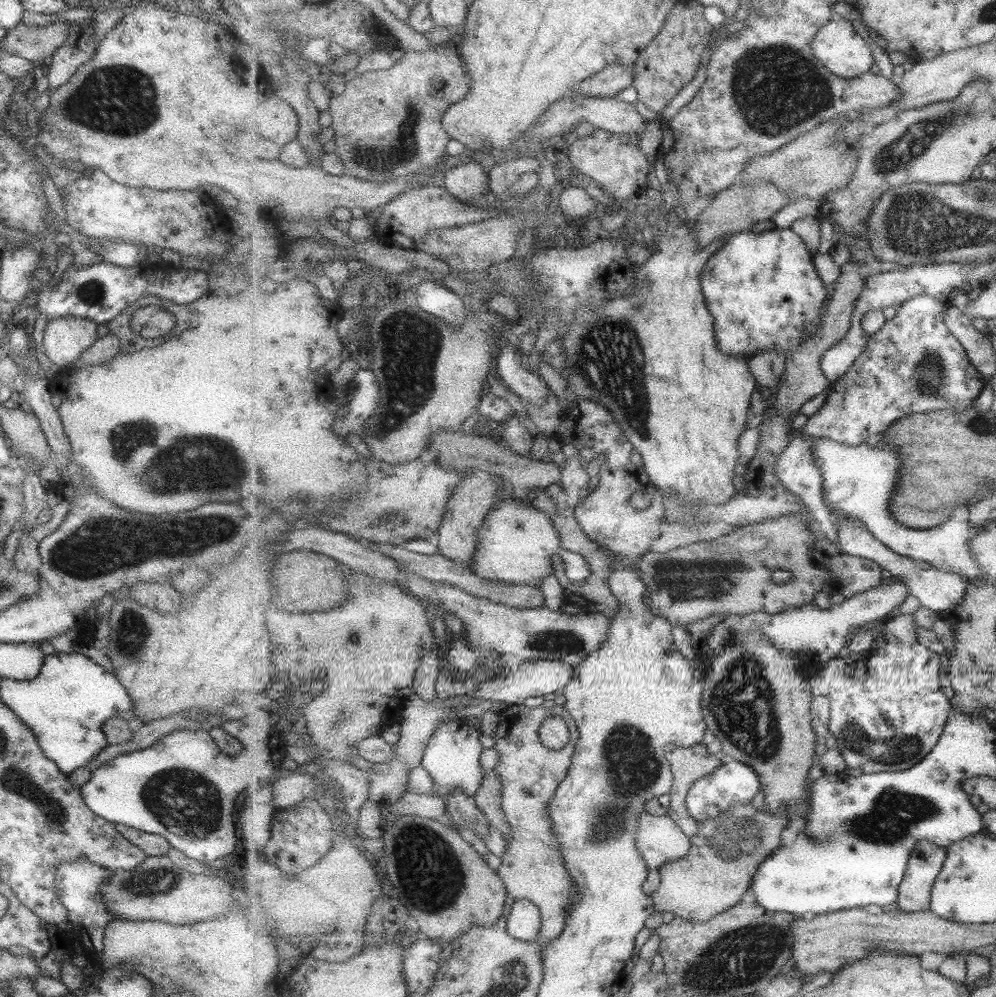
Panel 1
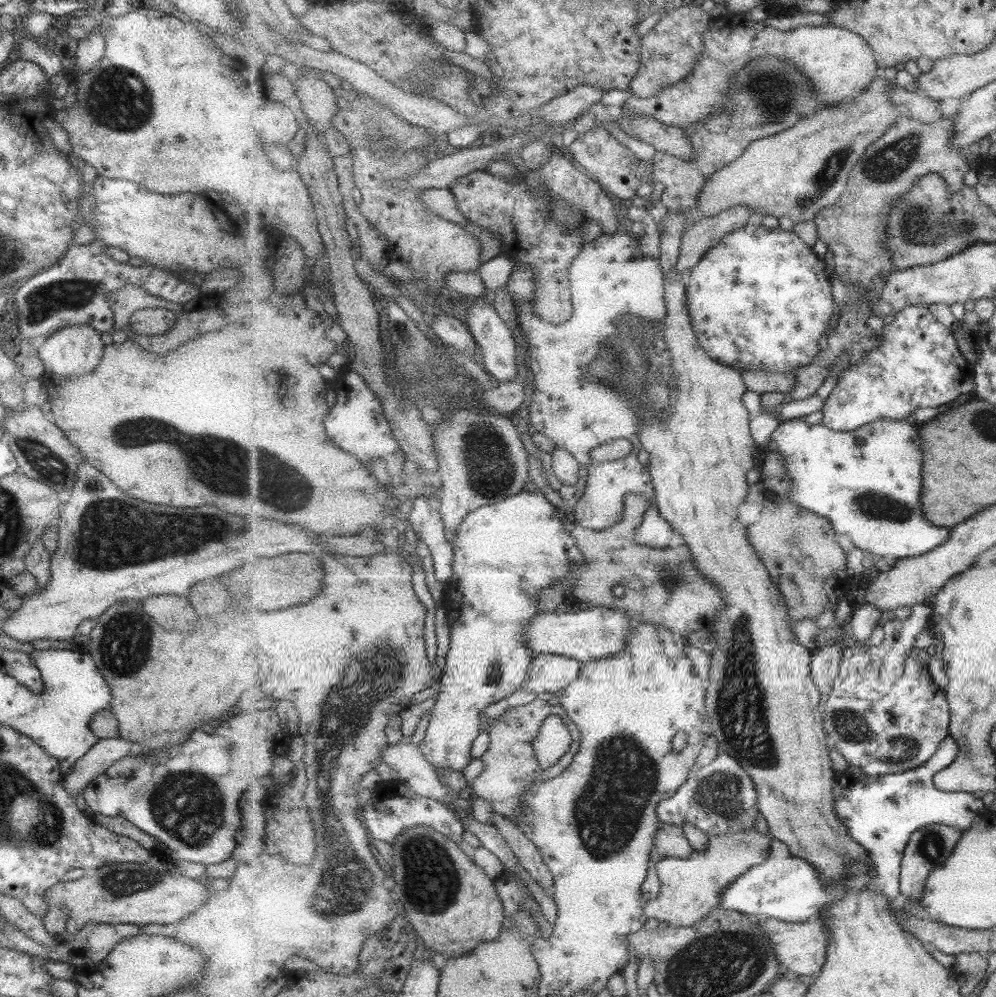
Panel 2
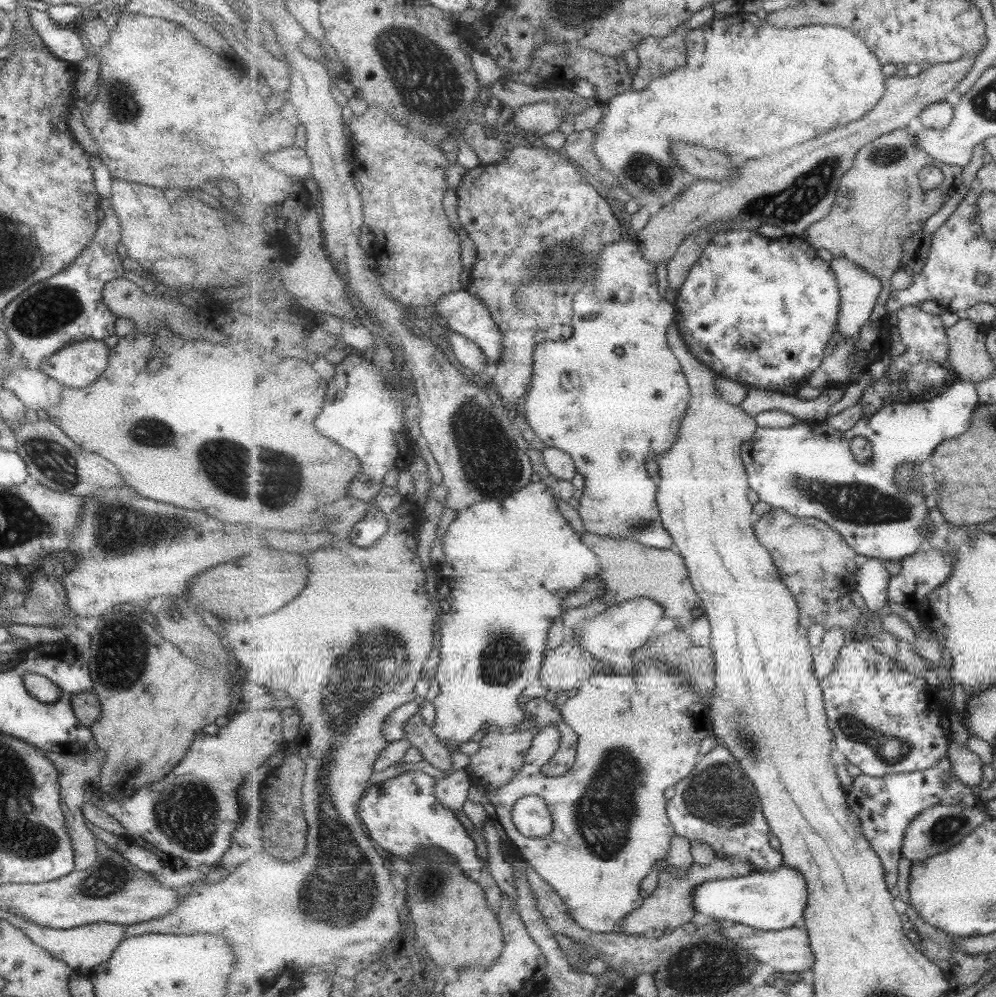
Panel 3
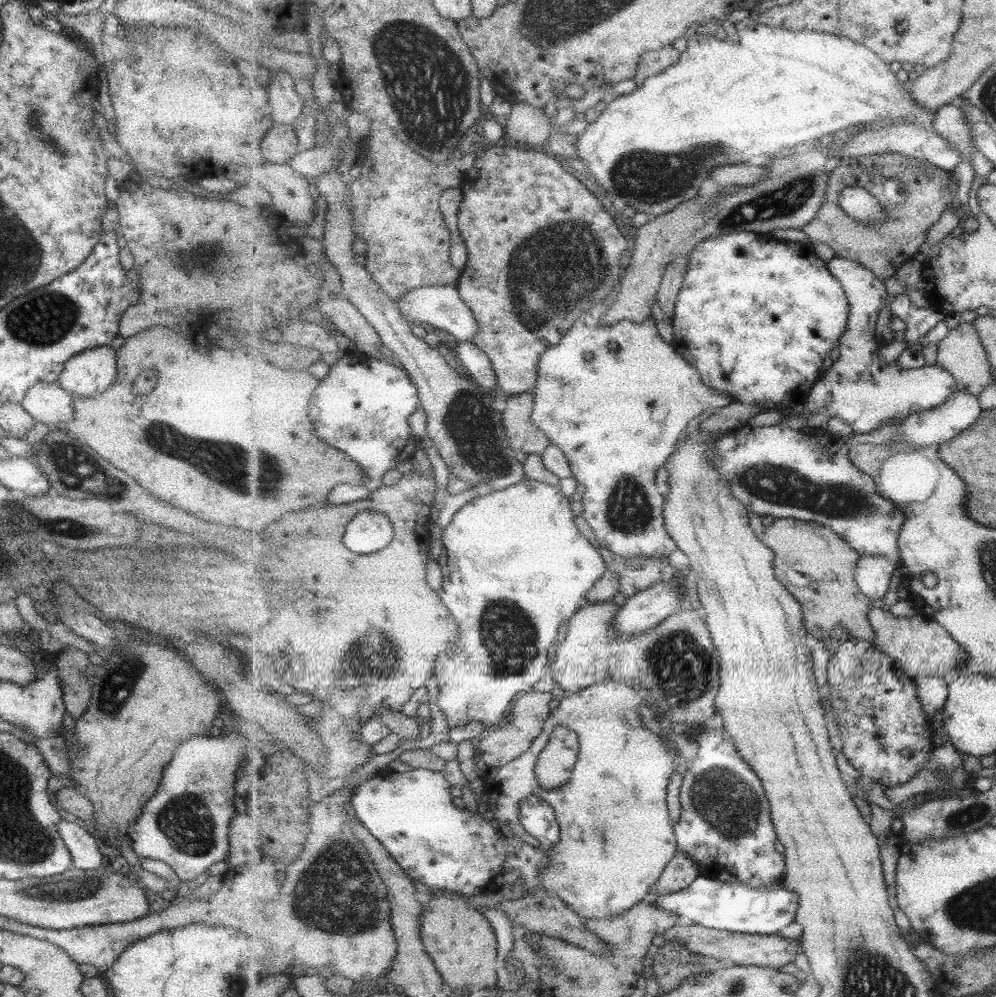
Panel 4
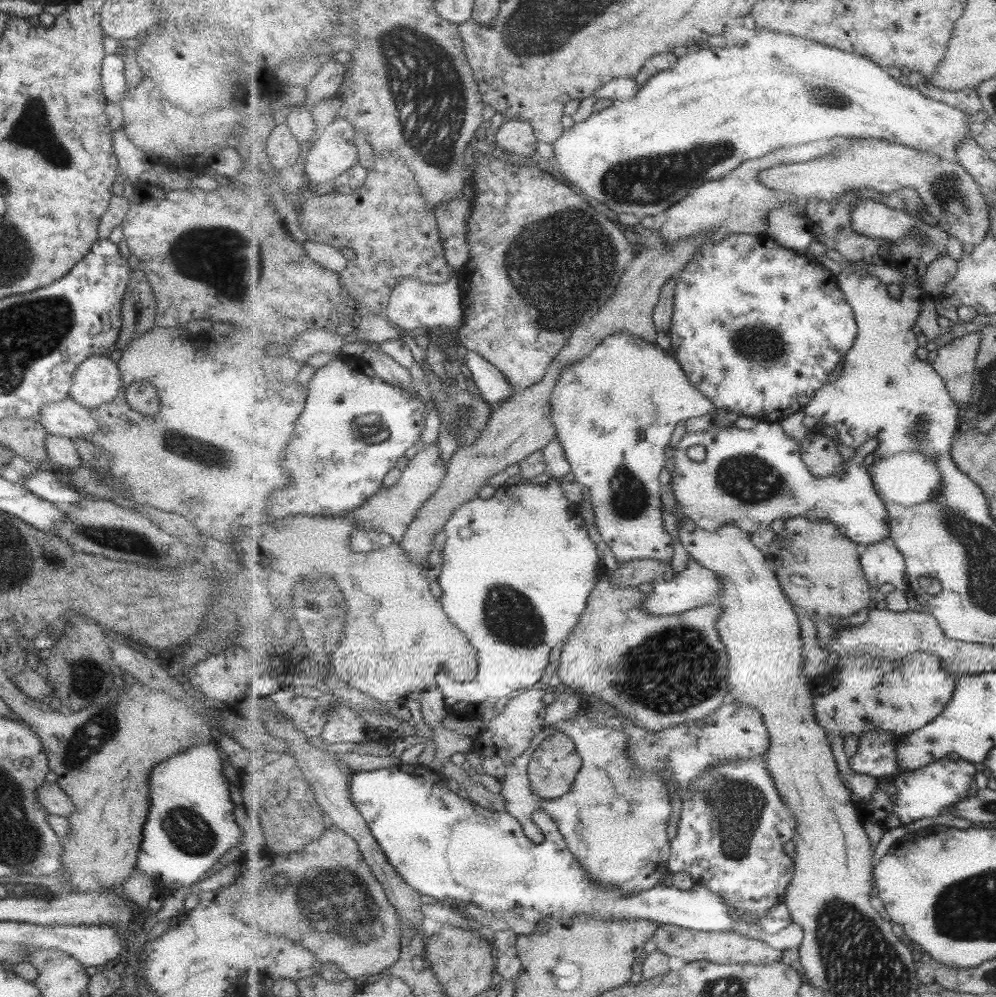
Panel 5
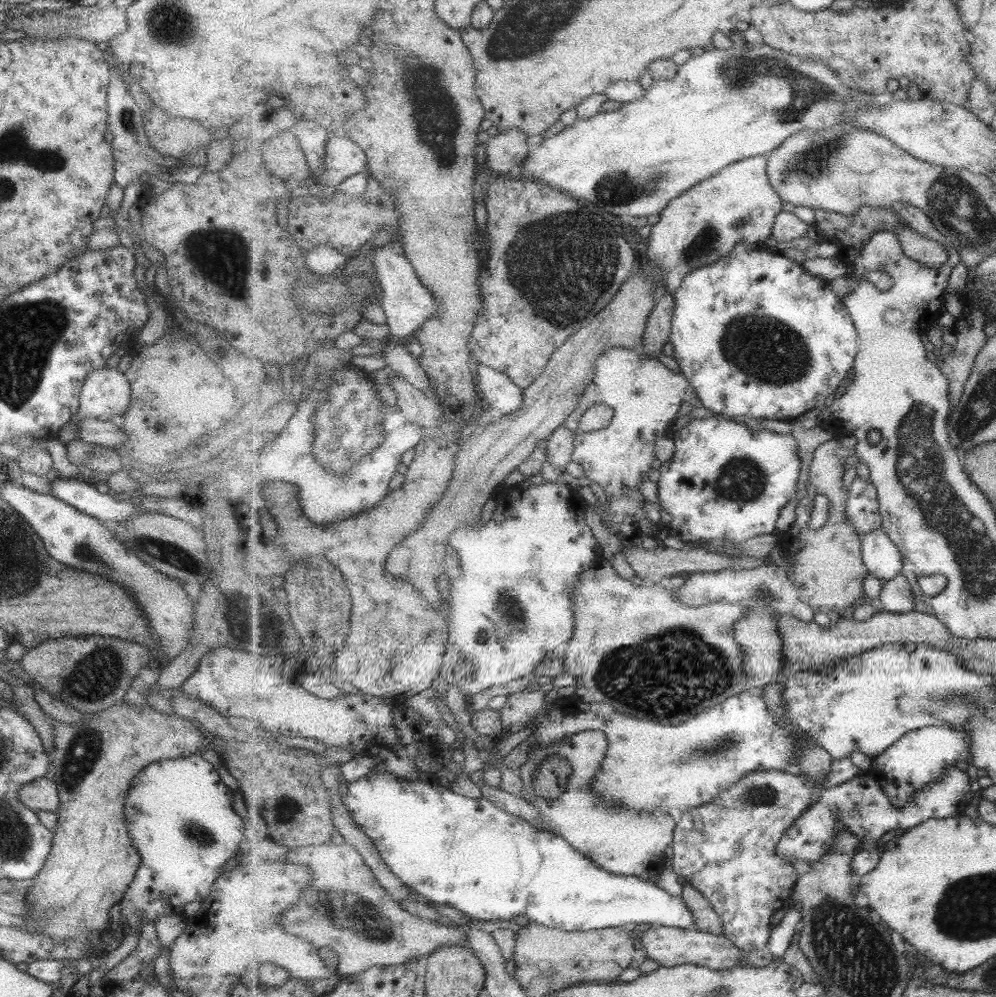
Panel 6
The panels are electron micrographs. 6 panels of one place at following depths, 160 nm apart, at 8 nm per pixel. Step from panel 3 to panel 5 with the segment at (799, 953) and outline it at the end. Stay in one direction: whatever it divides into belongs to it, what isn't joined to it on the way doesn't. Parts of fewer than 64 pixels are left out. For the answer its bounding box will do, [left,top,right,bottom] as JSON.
[654,924,786,965]

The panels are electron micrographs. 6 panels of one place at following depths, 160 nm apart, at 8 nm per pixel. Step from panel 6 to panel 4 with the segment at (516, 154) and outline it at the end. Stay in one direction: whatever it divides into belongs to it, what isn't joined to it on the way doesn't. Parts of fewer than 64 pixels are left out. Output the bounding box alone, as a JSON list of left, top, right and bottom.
[506,102,555,148]

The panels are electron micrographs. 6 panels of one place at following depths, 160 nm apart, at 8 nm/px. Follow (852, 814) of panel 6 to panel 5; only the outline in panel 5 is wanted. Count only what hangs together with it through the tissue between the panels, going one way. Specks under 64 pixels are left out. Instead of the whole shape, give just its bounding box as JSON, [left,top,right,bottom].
[853,756,979,829]

